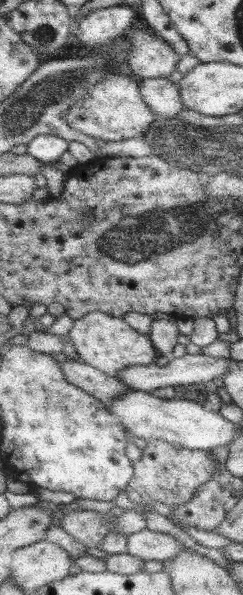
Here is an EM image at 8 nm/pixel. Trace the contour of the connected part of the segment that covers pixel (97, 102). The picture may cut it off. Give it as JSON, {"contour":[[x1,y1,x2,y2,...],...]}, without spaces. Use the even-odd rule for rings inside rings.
{"contour":[[107,74,107,78,92,87,83,100,79,100,65,116,69,123,84,134,101,138,103,142,144,137,157,122,150,103,144,100,141,81,134,75]]}

